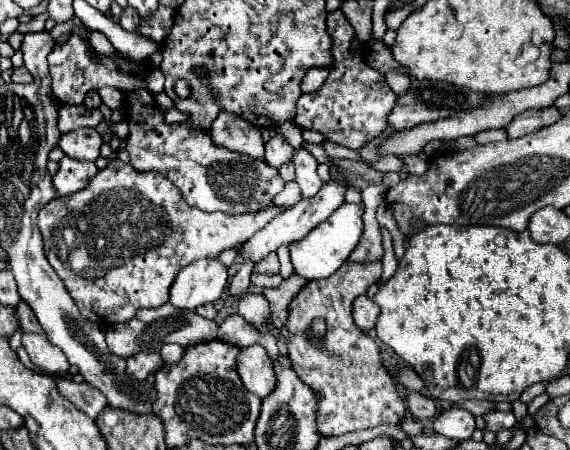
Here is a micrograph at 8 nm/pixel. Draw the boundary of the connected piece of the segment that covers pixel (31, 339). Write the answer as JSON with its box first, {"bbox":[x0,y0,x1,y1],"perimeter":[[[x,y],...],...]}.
{"bbox":[21,333,69,373],"perimeter":[[[23,333],[21,345],[25,347],[29,359],[49,373],[65,373],[69,369],[69,363],[65,359],[65,353],[61,353],[59,347],[53,347],[53,343],[47,341],[45,335],[29,335]]]}

